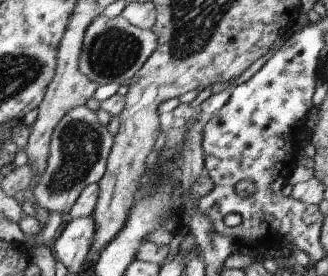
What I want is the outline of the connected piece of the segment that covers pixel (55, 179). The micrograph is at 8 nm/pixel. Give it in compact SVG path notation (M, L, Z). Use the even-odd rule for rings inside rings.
M75 106L57 122L50 136L45 170L32 190L34 203L48 214L69 212L71 205L85 186L97 183L106 169L106 158L112 145L107 132L95 112L85 106Z

